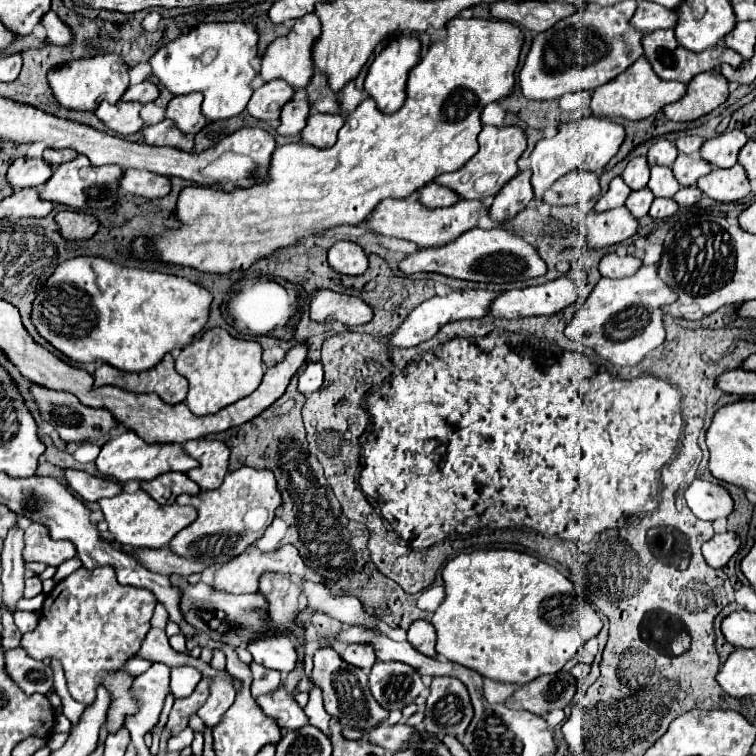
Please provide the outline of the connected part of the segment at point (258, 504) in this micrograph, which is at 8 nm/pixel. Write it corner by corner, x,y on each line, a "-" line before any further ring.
239,467
225,477
219,489
201,491
199,495
179,495
177,503
193,505
199,517
173,537
169,549
185,559
199,559
205,565
223,565
264,534
275,518
277,507
281,507
281,495
271,471

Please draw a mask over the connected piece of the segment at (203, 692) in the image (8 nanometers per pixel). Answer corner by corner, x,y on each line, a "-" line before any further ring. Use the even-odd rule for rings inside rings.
201,679
191,697
175,701
167,721
167,729
171,731
171,735
179,735
187,727
189,715
199,711
199,707
207,701
207,695
209,695
209,679

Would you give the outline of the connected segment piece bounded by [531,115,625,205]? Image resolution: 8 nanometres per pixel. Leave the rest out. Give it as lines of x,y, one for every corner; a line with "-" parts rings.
581,117
573,123
563,123
559,127
559,133
551,139
541,139
533,153
531,153
531,183
535,189
535,203
541,205
541,195
547,187
551,187
563,173
569,173
573,169
583,171
601,171
605,167
605,157
615,157
621,143
625,139
625,131
619,123
611,121
609,117

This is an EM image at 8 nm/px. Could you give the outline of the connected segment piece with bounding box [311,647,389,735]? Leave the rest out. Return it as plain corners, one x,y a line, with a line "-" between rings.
321,647
319,651
315,651
315,659
313,659
315,667
313,667
313,681
317,685
321,685
323,689
323,699
325,699
325,709
331,717
339,719
339,723
343,727
353,727
353,729
361,729
365,731
365,735
379,727
387,717
389,711
385,711
371,695
369,691
369,683
367,683
367,673
359,667
351,667
347,665
333,647

